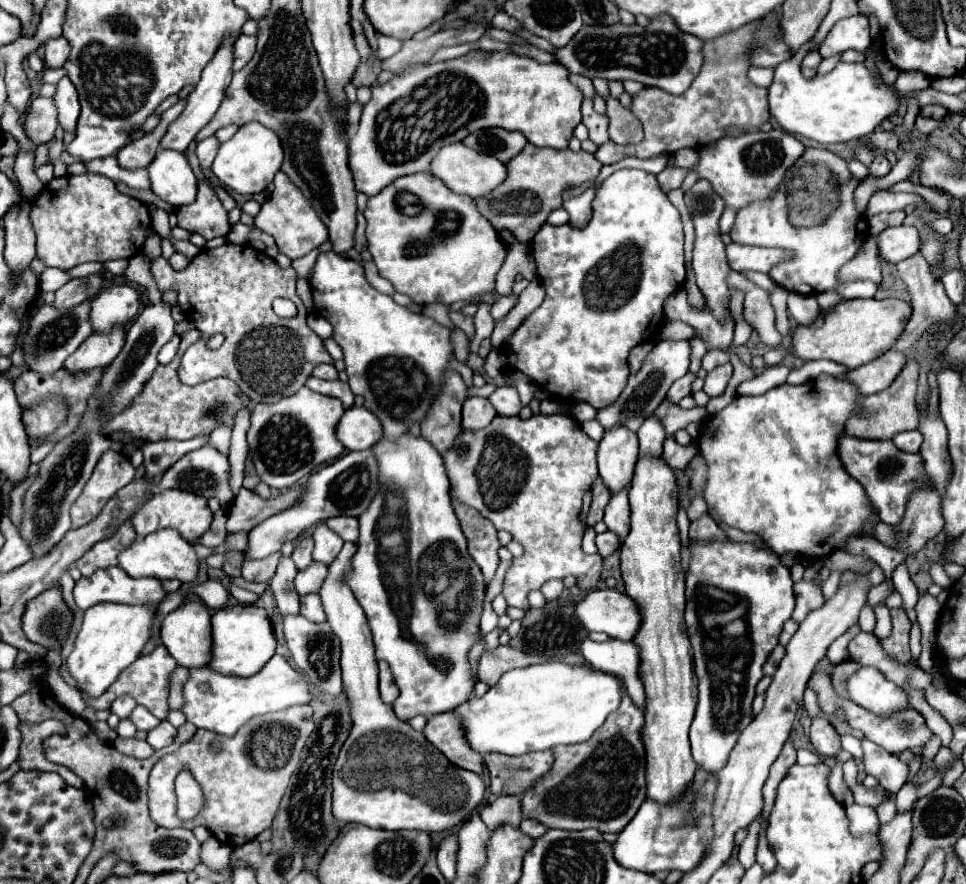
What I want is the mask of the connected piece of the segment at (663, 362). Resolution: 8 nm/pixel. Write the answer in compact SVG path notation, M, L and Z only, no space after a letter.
M669 339L659 341L659 345L655 345L651 349L651 353L647 355L647 359L643 361L639 373L629 377L629 383L623 389L623 393L619 395L619 399L611 407L597 413L597 421L605 429L611 429L613 425L619 423L619 425L629 427L631 431L637 431L641 427L641 423L647 419L647 415L653 413L655 407L665 399L665 393L671 387L671 383L687 373L689 355L691 355L689 341L669 341Z

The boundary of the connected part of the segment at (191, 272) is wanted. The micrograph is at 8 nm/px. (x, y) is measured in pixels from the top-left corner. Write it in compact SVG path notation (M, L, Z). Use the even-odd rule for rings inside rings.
M227 243L214 249L203 249L183 271L173 271L171 265L159 257L151 263L151 273L155 275L159 291L177 291L179 307L201 331L201 339L181 357L177 369L179 381L185 385L199 385L215 377L227 377L233 379L253 403L277 403L281 397L297 393L311 377L313 367L319 363L333 363L333 359L325 351L323 341L307 327L307 309L295 293L297 271L293 267L279 267L277 261L263 251L257 251L255 257L245 251L255 251L255 247ZM259 275L265 279L263 303L259 303L259 293L255 289ZM277 297L293 301L297 315L291 319L275 315L271 303ZM203 305L211 311L203 311ZM213 333L225 335L225 341L217 351L205 347L205 341Z

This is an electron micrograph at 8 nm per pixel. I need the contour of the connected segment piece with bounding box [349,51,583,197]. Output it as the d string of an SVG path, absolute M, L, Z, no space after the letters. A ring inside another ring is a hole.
M469 51L463 57L415 67L393 77L387 83L373 85L373 97L363 107L357 133L349 139L349 167L353 171L355 189L365 195L377 195L397 177L417 171L429 171L429 163L439 147L463 141L467 133L487 127L503 127L521 131L535 147L567 149L575 127L581 123L581 91L567 79L567 69L561 63L537 63L529 57L513 53Z

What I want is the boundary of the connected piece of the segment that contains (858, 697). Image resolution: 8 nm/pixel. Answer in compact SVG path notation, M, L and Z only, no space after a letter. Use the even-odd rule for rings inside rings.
M859 667L845 679L845 689L851 701L877 715L891 715L909 705L907 695L901 691L901 687L891 683L875 667Z

